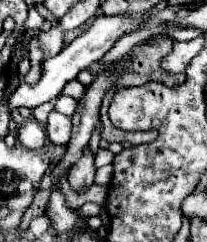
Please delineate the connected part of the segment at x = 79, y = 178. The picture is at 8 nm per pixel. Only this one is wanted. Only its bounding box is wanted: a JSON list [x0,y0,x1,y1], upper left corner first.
[68,146,94,190]

